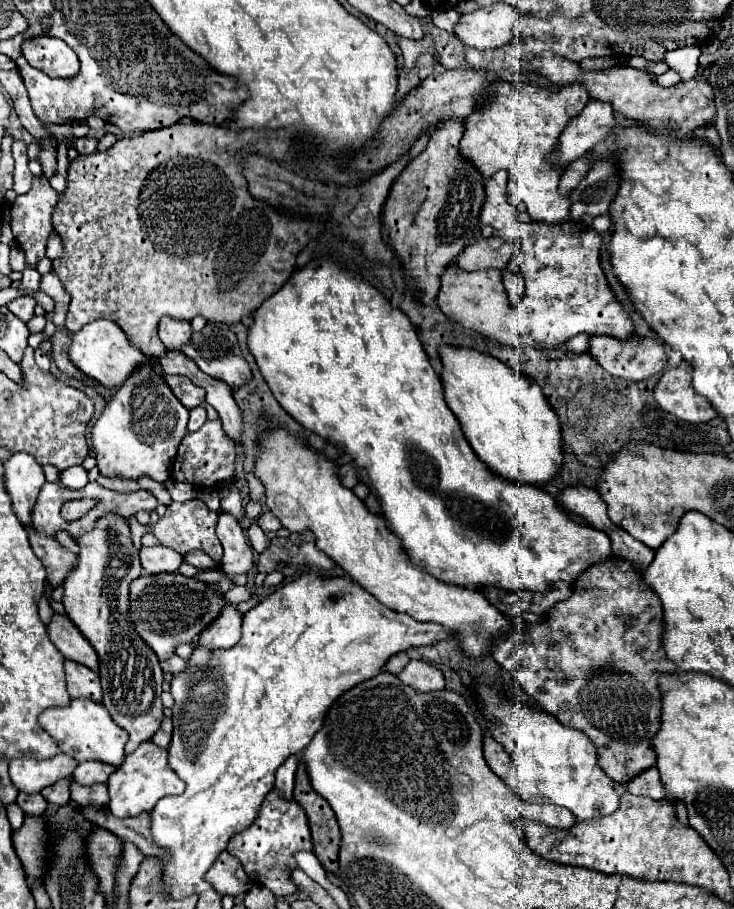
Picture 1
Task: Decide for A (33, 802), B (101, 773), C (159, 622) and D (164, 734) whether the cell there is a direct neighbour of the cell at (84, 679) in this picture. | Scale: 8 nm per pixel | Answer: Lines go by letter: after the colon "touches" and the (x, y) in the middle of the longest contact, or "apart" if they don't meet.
A: apart
B: apart
C: apart
D: apart

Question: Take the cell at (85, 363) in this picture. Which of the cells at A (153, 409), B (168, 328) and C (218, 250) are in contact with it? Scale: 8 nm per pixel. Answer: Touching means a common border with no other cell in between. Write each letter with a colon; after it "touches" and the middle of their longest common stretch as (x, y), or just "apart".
A: touches (130, 374)
B: apart
C: touches (120, 328)

